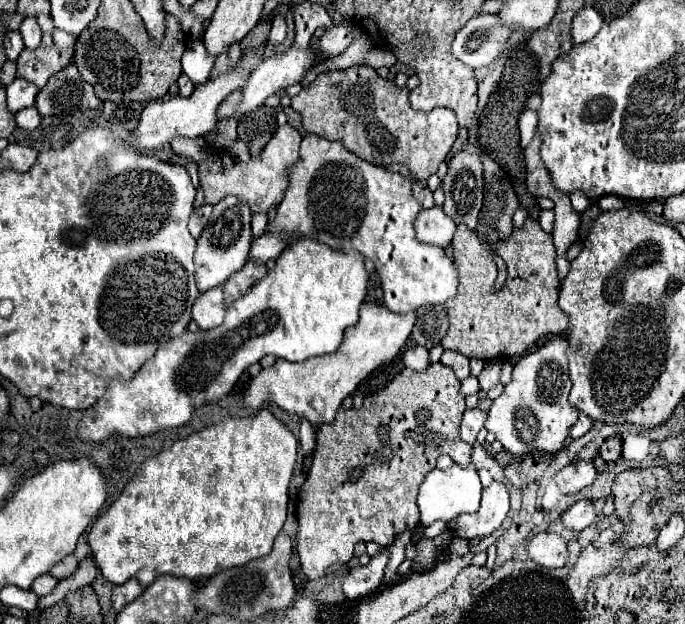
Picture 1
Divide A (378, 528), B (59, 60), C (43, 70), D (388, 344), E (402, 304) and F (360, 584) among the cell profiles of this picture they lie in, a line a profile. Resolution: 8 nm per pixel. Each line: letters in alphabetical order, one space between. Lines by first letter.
A
B C
D
E
F

